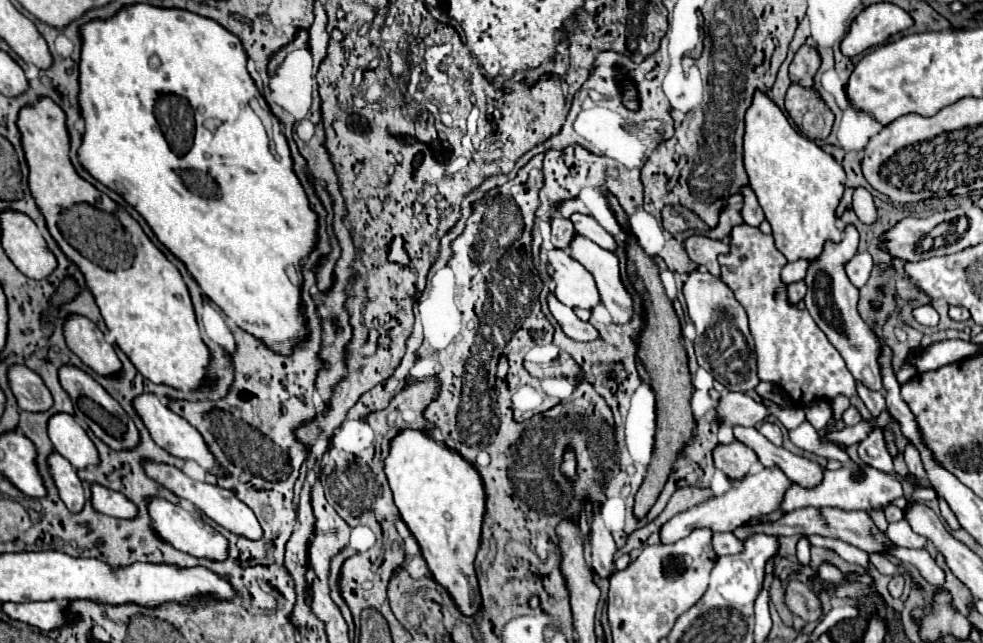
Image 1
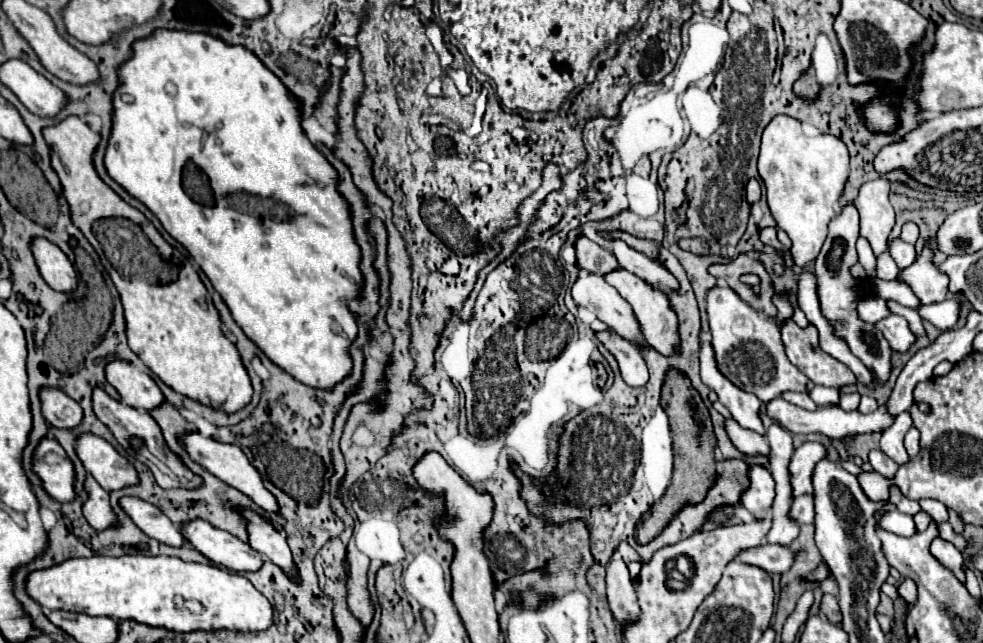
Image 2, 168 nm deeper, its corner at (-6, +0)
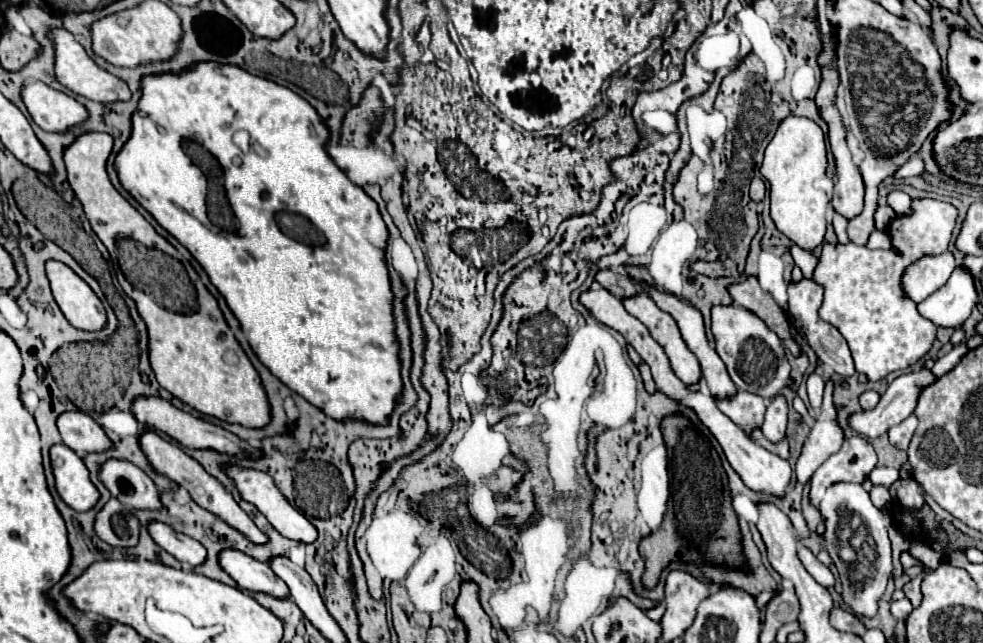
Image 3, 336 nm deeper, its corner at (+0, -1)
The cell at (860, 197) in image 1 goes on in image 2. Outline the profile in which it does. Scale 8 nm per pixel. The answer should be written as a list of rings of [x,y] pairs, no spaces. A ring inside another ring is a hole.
[[[884,178],[864,183],[854,205],[860,216],[860,236],[864,236],[874,254],[886,250],[886,240],[894,227],[894,209],[889,202],[891,183]]]

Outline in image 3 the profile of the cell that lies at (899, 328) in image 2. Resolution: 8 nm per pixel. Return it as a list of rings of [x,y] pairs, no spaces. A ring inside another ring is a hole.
[[[930,197],[912,199],[912,213],[894,217],[894,221],[890,221],[890,229],[886,229],[886,233],[892,237],[894,249],[870,251],[868,247],[860,247],[854,243],[846,243],[846,245],[824,243],[820,261],[814,269],[814,281],[818,281],[818,285],[822,285],[824,289],[824,301],[818,313],[822,321],[834,325],[842,333],[842,337],[846,339],[852,351],[856,371],[864,373],[868,381],[878,381],[878,379],[884,379],[888,373],[906,369],[932,349],[938,327],[932,321],[924,319],[916,311],[916,303],[910,297],[906,297],[902,289],[902,275],[908,269],[908,265],[912,265],[914,261],[926,255],[940,255],[948,249],[952,229],[956,225],[956,217],[958,217],[958,209],[952,203],[942,203]]]

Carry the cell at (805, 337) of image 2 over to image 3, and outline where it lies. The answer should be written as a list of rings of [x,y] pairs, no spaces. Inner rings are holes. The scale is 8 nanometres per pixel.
[[[810,375],[808,377],[808,397],[814,409],[822,405],[822,395],[824,395],[824,379],[820,375]]]

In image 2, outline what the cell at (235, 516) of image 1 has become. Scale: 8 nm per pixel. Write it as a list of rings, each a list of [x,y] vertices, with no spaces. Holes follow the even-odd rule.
[[[238,512],[246,522],[248,544],[264,554],[270,562],[280,566],[292,580],[298,580],[298,572],[292,562],[292,552],[286,544],[286,536],[280,534],[268,520],[260,520],[260,516],[252,516],[252,512]]]

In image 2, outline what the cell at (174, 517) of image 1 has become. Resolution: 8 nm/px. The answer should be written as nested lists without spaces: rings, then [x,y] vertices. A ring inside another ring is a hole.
[[[202,518],[180,524],[180,534],[184,536],[184,540],[188,540],[188,544],[194,550],[198,550],[208,560],[228,570],[252,572],[252,570],[260,570],[264,562],[264,556],[252,550],[250,544],[238,540],[226,530],[214,528],[210,522]]]

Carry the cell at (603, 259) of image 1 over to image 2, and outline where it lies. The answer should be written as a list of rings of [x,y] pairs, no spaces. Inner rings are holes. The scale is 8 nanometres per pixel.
[[[616,268],[616,272],[608,272],[608,276],[604,276],[604,280],[608,284],[612,284],[620,296],[632,306],[632,312],[640,324],[640,330],[644,332],[646,342],[658,350],[660,354],[672,354],[674,348],[678,346],[678,334],[676,334],[676,314],[668,304],[668,298],[664,296],[664,292],[656,292],[656,288],[652,288],[652,284],[644,284],[644,280],[640,280],[640,276],[624,270],[624,268]]]

